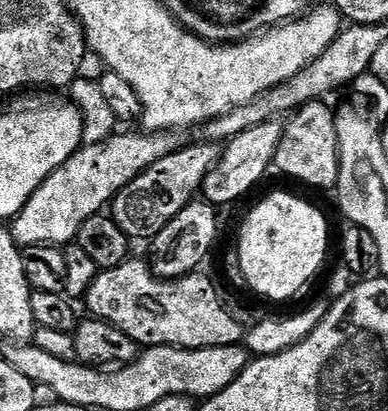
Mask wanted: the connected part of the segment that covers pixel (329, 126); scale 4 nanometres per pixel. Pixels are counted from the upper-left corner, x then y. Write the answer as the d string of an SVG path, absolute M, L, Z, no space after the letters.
M322 100L305 102L299 110L289 115L283 125L280 144L276 148L273 165L282 174L287 174L294 182L303 182L306 186L315 186L318 190L333 191L338 184L340 156L338 155L338 137L336 136L335 111L326 107Z

